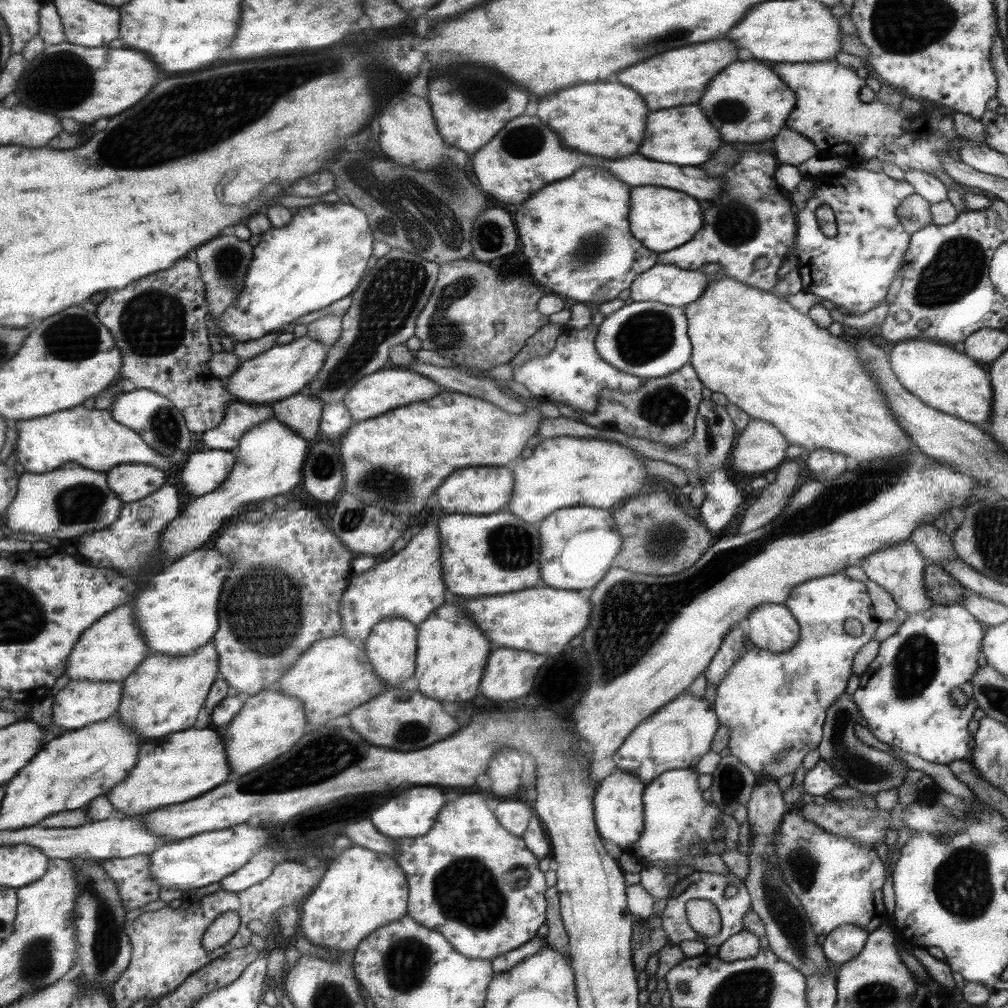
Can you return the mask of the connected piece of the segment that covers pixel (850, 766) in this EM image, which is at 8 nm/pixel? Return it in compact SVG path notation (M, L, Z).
M847 693L828 709L827 720L823 728L823 741L819 745L818 752L821 759L833 766L836 774L847 780L846 784L850 788L855 788L860 792L865 792L870 797L875 798L878 792L890 790L890 788L900 788L904 784L910 768L897 760L893 754L871 748L855 736L855 724L858 719L858 705Z

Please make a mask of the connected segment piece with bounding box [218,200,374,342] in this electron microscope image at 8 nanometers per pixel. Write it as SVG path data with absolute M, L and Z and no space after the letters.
M339 200L336 204L314 204L300 208L290 224L282 228L272 227L262 235L262 241L253 247L253 260L246 274L244 289L222 314L218 329L223 330L234 342L258 340L276 330L288 329L288 324L293 324L310 312L351 296L356 286L360 285L370 256L373 256L372 244L374 233L363 209Z

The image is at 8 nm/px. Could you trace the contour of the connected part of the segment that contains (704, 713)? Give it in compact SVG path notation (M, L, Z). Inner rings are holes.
M686 691L635 728L623 747L614 754L614 764L647 785L664 772L695 768L702 756L710 752L718 730L718 717L704 695L692 695Z

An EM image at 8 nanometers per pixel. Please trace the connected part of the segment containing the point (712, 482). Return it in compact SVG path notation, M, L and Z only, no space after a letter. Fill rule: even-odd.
M723 466L704 475L703 487L706 493L698 508L698 518L704 522L712 536L721 537L742 504L742 494L728 478Z

